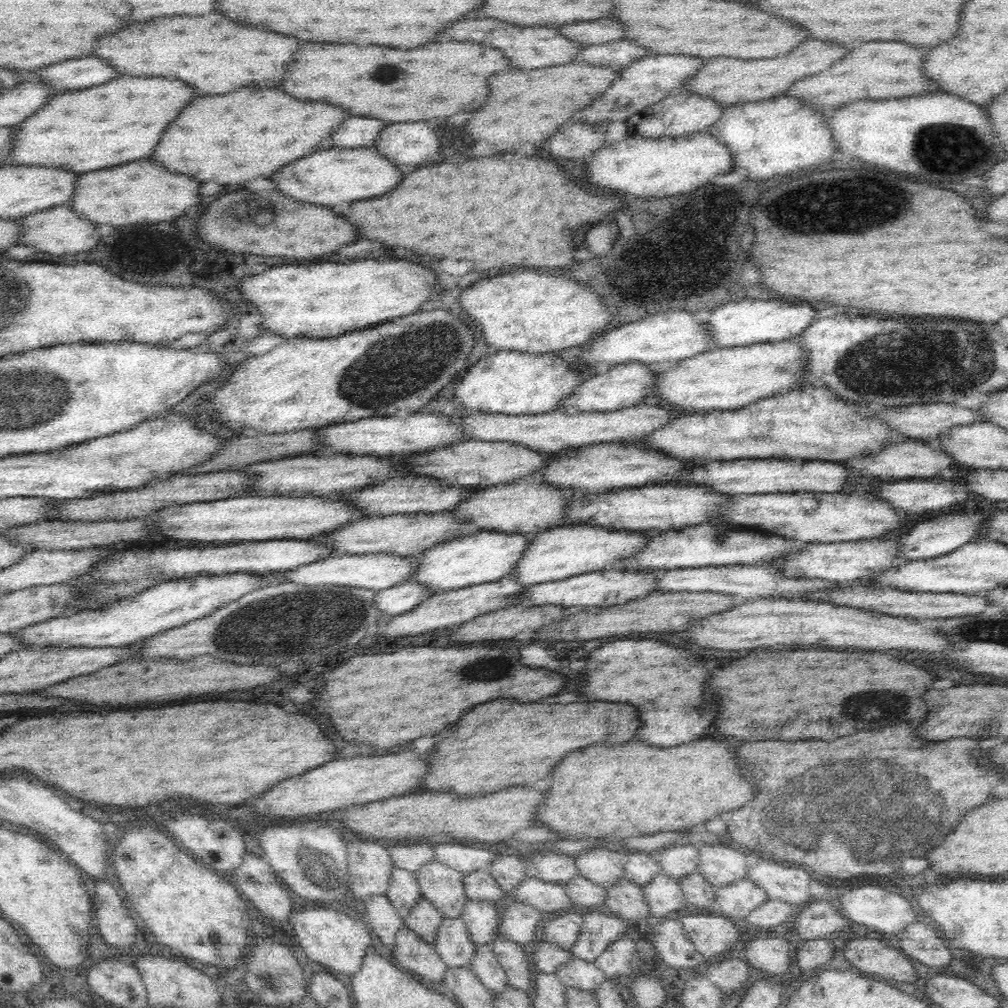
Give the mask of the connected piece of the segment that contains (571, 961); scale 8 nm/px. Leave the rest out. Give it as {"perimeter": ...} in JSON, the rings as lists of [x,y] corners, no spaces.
{"perimeter":[[[572,956],[561,964],[555,972],[559,981],[566,987],[574,987],[595,992],[598,985],[606,978],[594,962]]]}

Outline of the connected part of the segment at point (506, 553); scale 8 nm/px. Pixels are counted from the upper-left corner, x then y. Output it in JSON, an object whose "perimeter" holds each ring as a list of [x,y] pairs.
{"perimeter":[[[472,531],[462,538],[448,540],[444,544],[436,544],[434,548],[428,548],[420,552],[418,557],[418,568],[410,581],[430,587],[432,591],[444,592],[459,588],[468,588],[477,584],[497,581],[518,566],[522,560],[528,544],[529,535],[520,533],[499,533],[496,531]]]}

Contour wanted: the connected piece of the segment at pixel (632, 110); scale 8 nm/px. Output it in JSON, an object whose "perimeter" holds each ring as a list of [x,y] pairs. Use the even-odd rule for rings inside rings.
{"perimeter":[[[656,54],[646,56],[642,60],[634,60],[620,67],[620,76],[610,84],[610,88],[602,96],[598,96],[600,100],[592,100],[592,104],[588,108],[582,108],[580,114],[574,116],[574,120],[588,124],[598,124],[598,122],[608,124],[608,120],[624,121],[670,95],[676,96],[682,93],[686,82],[692,80],[706,62],[706,59],[697,56]]]}

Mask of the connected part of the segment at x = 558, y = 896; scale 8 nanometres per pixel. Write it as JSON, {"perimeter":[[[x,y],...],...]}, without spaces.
{"perimeter":[[[526,875],[515,890],[515,899],[528,903],[539,911],[561,912],[574,910],[562,885],[544,882]]]}

